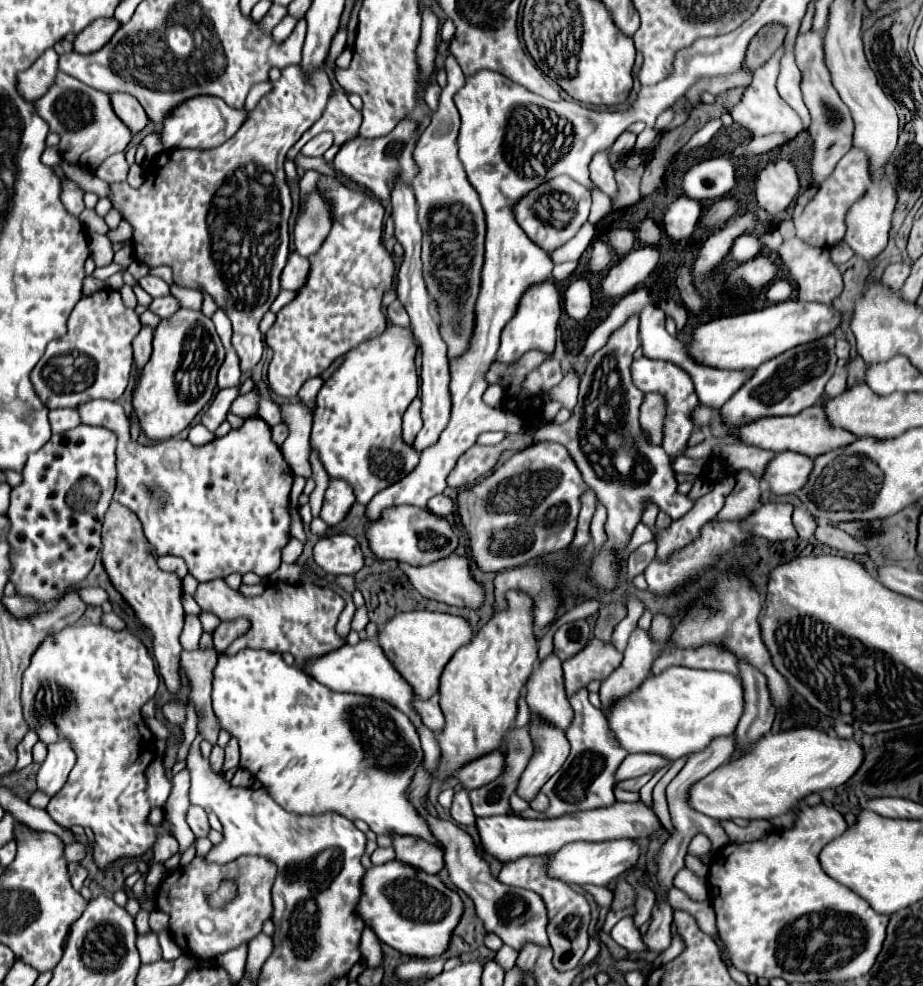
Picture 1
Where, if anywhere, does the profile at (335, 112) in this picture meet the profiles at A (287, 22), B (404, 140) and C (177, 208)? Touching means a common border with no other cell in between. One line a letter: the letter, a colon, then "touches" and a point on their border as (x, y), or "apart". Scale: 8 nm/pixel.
A: apart
B: touches (349, 140)
C: touches (310, 127)

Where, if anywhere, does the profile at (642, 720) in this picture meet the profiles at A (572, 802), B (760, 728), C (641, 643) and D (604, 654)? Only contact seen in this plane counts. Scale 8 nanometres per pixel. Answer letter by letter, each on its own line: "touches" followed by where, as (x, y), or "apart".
A: touches (612, 734)
B: touches (743, 704)
C: touches (627, 692)
D: apart

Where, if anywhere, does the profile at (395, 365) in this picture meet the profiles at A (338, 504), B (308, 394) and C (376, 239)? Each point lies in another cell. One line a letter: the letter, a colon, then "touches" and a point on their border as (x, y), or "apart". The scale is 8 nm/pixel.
A: touches (348, 484)
B: touches (316, 397)
C: touches (366, 340)

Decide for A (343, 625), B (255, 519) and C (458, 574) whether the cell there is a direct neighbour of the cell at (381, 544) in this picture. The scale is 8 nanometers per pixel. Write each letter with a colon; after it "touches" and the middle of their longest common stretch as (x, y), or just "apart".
A: apart
B: apart
C: touches (424, 563)

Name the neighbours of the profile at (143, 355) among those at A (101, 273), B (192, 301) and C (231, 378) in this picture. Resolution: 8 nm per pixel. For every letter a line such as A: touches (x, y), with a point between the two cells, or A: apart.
A: apart
B: apart
C: apart

